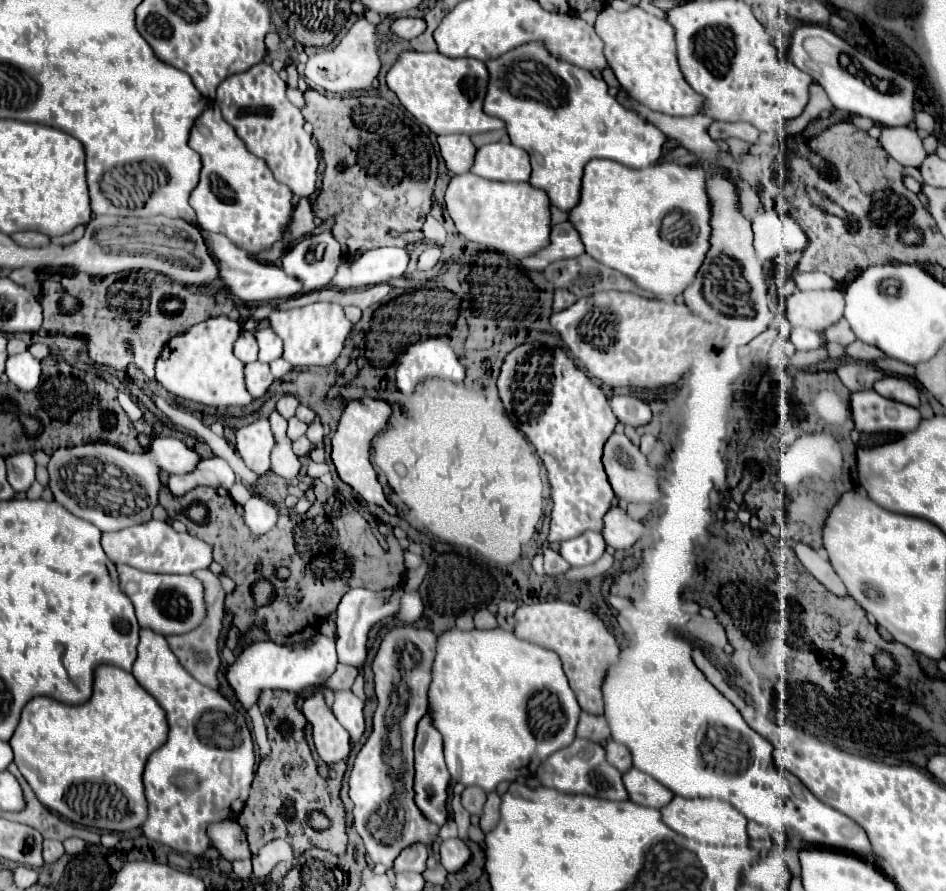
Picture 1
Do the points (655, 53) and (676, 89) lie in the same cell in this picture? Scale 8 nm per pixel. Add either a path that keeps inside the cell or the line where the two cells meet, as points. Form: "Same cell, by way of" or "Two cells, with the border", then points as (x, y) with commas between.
Same cell, by way of (668, 76)

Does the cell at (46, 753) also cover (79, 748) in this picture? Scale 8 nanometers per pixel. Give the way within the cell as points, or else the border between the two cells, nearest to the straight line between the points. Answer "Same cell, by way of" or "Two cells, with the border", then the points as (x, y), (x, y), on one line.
Same cell, by way of (66, 760)

